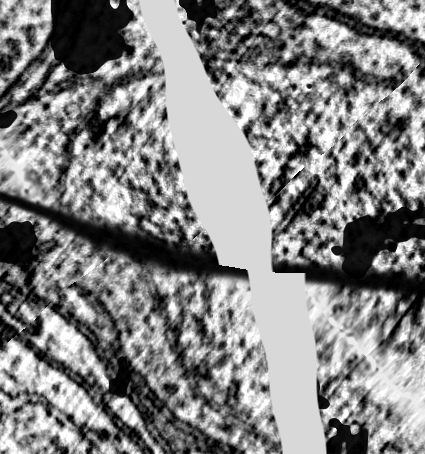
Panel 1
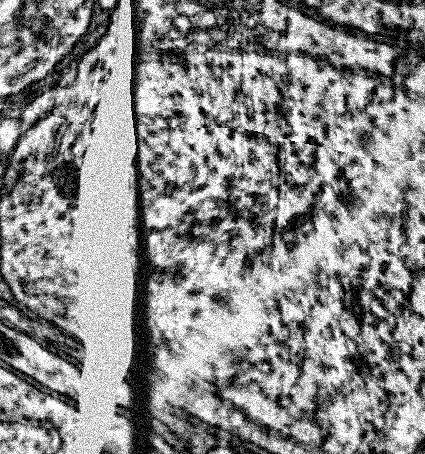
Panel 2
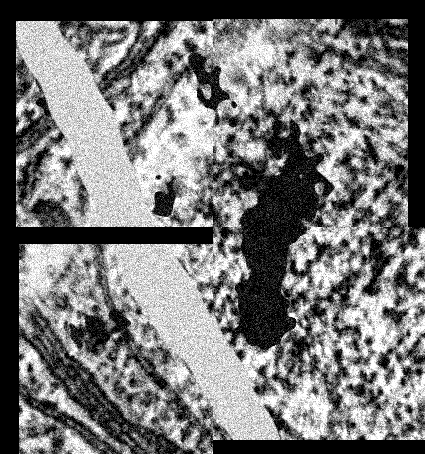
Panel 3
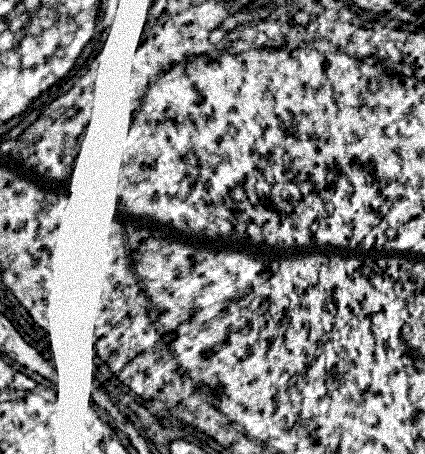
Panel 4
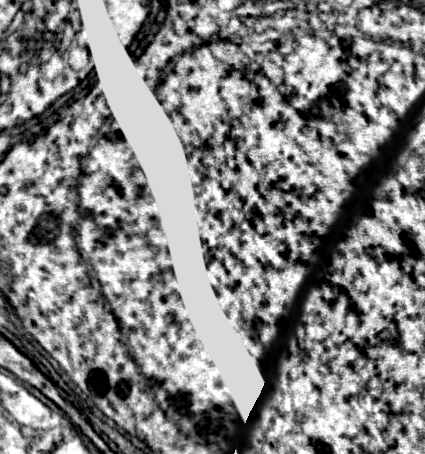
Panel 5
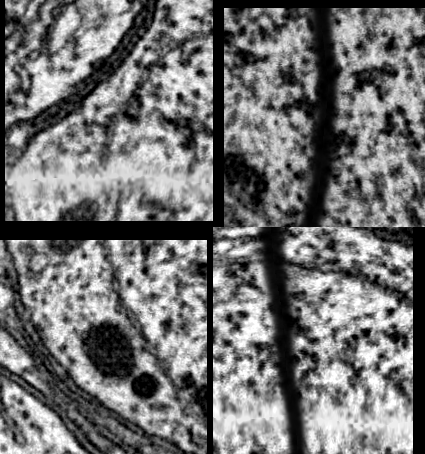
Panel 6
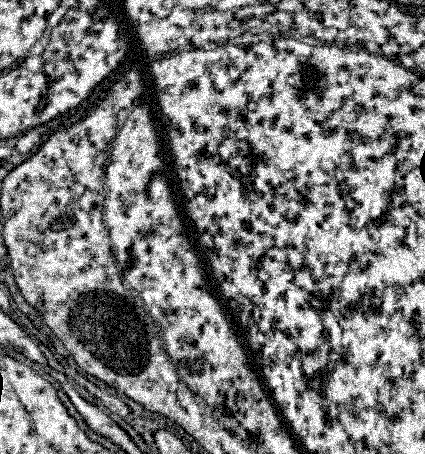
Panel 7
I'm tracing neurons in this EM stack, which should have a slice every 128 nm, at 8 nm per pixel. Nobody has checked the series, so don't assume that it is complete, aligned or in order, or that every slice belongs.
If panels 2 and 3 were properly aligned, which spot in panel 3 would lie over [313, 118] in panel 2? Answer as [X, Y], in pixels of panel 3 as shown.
[336, 113]

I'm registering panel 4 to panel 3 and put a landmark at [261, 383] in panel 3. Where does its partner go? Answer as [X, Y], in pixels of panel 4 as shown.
[252, 402]

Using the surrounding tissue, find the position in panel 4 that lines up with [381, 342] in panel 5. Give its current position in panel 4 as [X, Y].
[405, 341]

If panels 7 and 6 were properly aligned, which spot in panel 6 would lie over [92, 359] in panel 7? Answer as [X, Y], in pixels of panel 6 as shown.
[87, 382]

